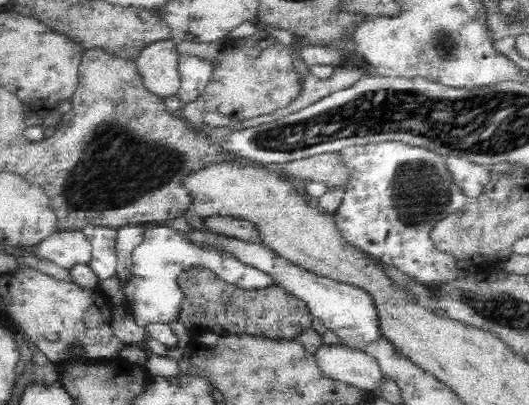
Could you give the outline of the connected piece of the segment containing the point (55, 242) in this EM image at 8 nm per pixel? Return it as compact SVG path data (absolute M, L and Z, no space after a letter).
M58 231L31 250L35 252L35 260L47 259L68 271L75 265L88 265L93 254L92 245L81 231Z

